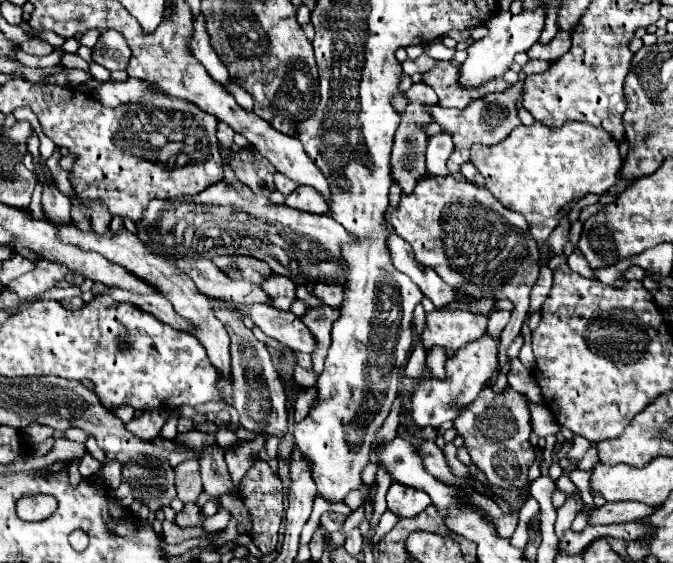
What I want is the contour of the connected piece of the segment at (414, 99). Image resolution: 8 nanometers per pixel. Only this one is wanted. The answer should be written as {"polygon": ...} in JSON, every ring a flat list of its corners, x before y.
{"polygon":[[418,82,418,84,412,84,412,88,406,92,406,98,408,98,408,108,406,112,402,114,402,122,400,122,400,128,396,130,396,136,394,136,394,148,392,148,392,178,402,186,402,190,408,194,412,192,414,184,418,182,420,176,426,176,428,170,424,166,424,148,426,148,426,134,424,134,424,126,432,122,428,110,424,106,428,104,436,104,438,102,438,96,436,92,432,90,432,86,428,86,426,82]]}

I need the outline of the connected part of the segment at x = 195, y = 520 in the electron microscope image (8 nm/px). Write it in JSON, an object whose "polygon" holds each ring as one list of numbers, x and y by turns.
{"polygon":[[188,502,184,504,184,510,182,512,176,512,176,518,174,518,174,524,180,526,180,528,186,528,186,526,202,526,204,524,204,514,202,514,202,508,194,502]]}

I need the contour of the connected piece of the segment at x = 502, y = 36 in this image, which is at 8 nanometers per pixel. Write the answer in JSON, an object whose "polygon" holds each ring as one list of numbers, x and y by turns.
{"polygon":[[538,8,538,10,524,10,520,14,510,14,510,12,504,12,504,10,498,10,488,22,488,36,472,42,466,52,468,52,468,58,466,62,462,64,460,68,460,76,458,76,458,84,462,90,470,90,470,88,478,88,494,78,500,78,504,76,512,62,514,62,514,56,518,52,526,52,534,42,538,42,540,38,540,32,544,28,544,8]]}

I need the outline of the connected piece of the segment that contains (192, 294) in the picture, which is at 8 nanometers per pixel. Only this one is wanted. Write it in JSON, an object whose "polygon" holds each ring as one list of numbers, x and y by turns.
{"polygon":[[60,226,60,228,58,228,58,234,60,234,60,240,70,242,70,244,76,244,76,246,80,246,82,250,94,250,94,252,102,254,104,258,108,258,110,262,114,262,114,264,118,264,118,266,124,266,128,272,132,272,132,274,136,274,138,278,146,280,148,284,156,286,156,288,172,302,174,310,176,310,180,316,188,318,188,320,196,326,194,336,204,344,206,352,208,352,208,358,210,358,210,362,218,368,218,372,230,376,230,352,228,352,230,338,228,338,228,332,226,332,224,324,216,318,216,314,214,314,214,310,212,310,212,306,210,306,210,298,204,296,204,294,200,294,200,292,196,290,194,282,192,282,184,272,180,272,172,260,166,260,166,258,160,258,160,256,148,252,148,250,144,248,144,244,142,244,132,232,128,232,128,230,120,230,118,236,112,236,110,232,106,232,104,236,98,236,98,234,94,234,94,232,80,232,80,230,74,228,74,226]]}

